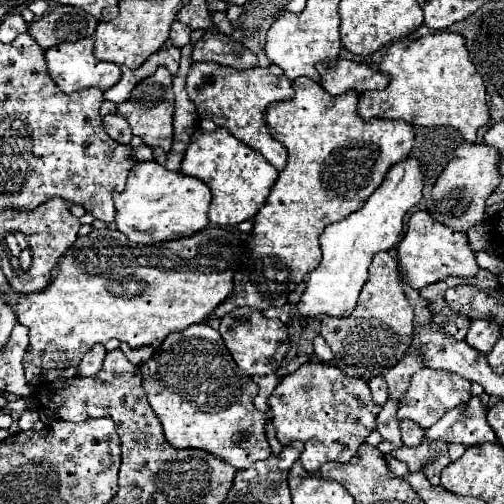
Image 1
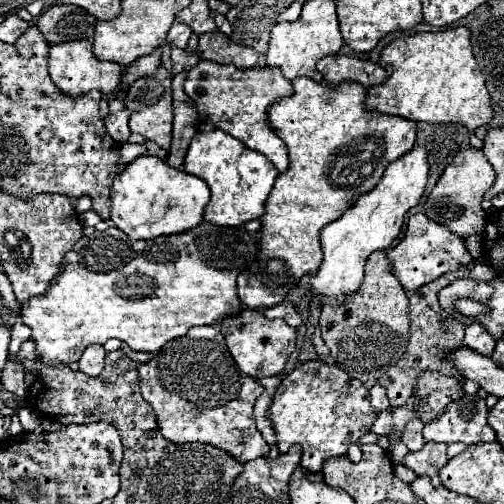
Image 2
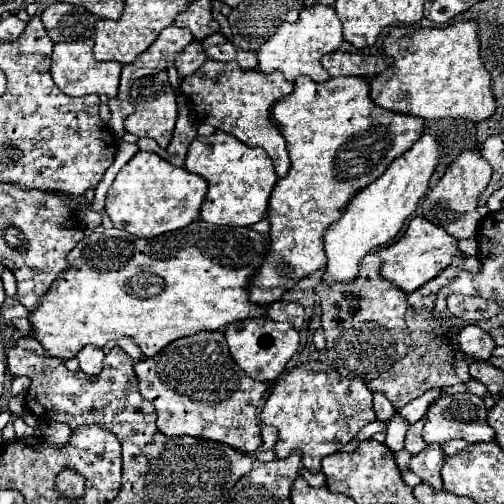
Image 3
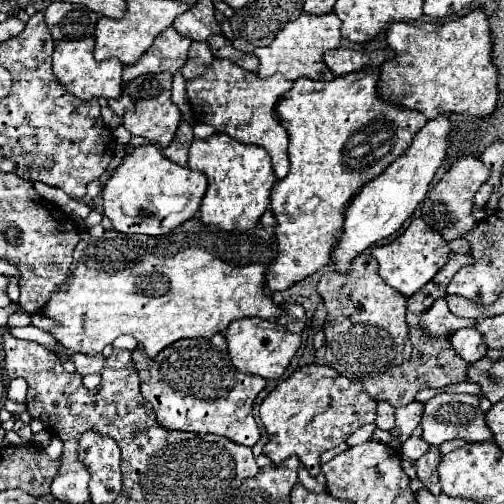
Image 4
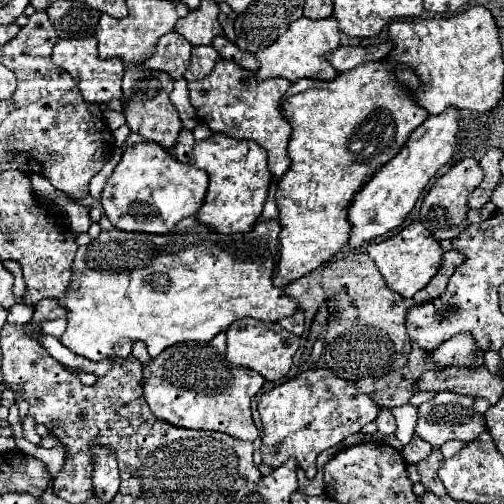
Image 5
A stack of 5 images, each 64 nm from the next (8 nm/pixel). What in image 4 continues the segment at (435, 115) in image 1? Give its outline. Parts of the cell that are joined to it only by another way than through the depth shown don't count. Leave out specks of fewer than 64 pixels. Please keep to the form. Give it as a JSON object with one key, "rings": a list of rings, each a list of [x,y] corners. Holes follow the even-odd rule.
{"rings":[[[474,10],[460,20],[448,22],[444,26],[434,26],[428,22],[394,22],[386,32],[388,48],[394,52],[390,62],[384,62],[378,78],[378,96],[396,106],[422,112],[428,120],[440,114],[472,114],[484,118],[494,112],[498,100],[498,72],[490,60],[492,42],[488,36],[488,18],[482,10]]]}

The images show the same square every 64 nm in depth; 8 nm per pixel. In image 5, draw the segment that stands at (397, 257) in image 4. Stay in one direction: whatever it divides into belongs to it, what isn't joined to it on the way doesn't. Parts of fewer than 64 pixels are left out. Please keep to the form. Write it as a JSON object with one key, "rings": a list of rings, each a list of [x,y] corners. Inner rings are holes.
{"rings":[[[412,222],[400,234],[392,236],[384,242],[370,244],[366,248],[366,252],[376,262],[386,284],[394,292],[398,292],[402,298],[412,298],[418,290],[422,290],[434,278],[434,274],[438,272],[442,256],[444,256],[440,242],[432,238],[432,234],[422,226],[422,222]]]}

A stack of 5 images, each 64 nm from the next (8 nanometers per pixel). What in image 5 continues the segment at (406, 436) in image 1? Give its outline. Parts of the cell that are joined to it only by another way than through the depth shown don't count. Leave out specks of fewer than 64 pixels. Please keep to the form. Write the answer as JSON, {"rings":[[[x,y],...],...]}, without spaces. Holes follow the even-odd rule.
{"rings":[[[412,436],[410,444],[402,448],[402,456],[408,464],[416,464],[418,460],[424,460],[424,456],[428,456],[428,452],[432,452],[432,446],[428,442],[424,442],[420,436]]]}

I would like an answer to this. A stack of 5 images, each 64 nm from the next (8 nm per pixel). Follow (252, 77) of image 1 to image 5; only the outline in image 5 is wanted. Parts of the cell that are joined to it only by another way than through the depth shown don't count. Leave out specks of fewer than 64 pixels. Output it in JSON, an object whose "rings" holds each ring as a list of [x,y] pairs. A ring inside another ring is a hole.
{"rings":[[[220,58],[214,64],[212,72],[196,82],[188,84],[192,106],[196,108],[198,122],[206,124],[212,132],[222,132],[236,140],[252,140],[258,142],[268,152],[268,168],[280,178],[290,168],[290,158],[286,152],[290,140],[290,124],[282,114],[282,96],[290,88],[290,82],[284,78],[268,78],[258,82],[256,76],[232,60]]]}

